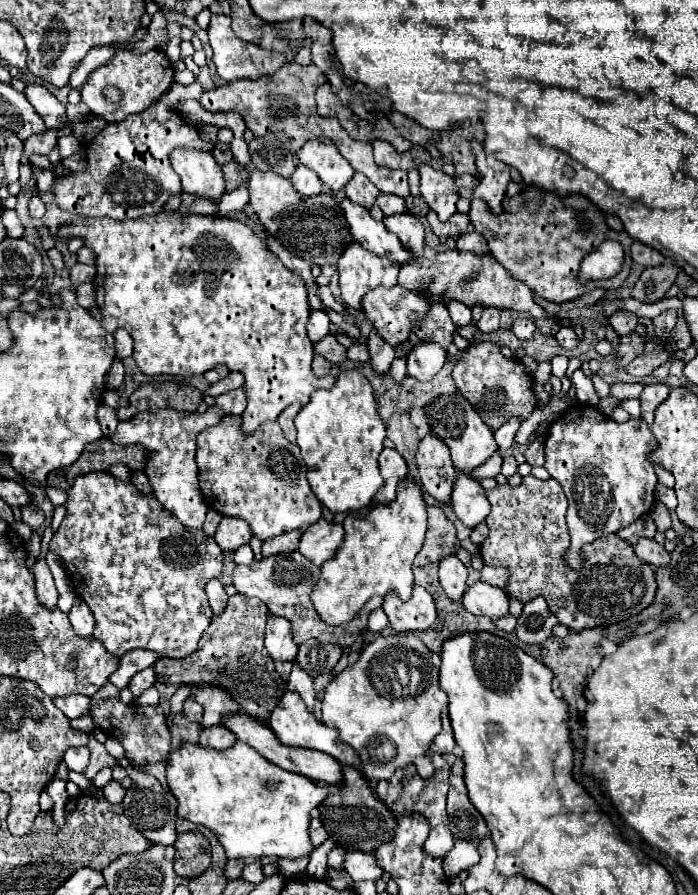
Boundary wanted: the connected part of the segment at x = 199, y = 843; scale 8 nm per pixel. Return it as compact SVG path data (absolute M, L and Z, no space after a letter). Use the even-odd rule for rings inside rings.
M199 832L179 834L175 842L175 872L185 878L201 876L211 864L211 848Z

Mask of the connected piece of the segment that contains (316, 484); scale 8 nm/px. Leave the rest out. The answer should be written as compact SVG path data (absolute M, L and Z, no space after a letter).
M341 372L335 386L331 390L315 390L311 394L311 400L299 416L295 418L297 426L297 444L301 448L303 462L307 464L307 480L311 486L311 492L317 496L317 500L327 506L333 514L337 512L357 512L367 506L371 506L375 492L381 488L383 478L379 474L377 458L383 450L385 440L385 424L377 414L377 404L373 396L373 388L367 382L367 378L359 372Z

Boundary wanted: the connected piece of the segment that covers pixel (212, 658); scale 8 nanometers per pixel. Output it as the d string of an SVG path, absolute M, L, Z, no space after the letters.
M243 594L231 596L227 608L219 616L213 616L209 628L199 640L199 648L191 656L183 660L163 658L159 664L155 664L157 680L175 686L223 686L243 710L247 710L251 716L267 720L287 690L263 646L267 612L267 606L259 598L247 598Z

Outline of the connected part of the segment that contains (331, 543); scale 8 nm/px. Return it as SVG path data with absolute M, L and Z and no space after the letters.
M321 518L303 532L299 542L299 552L321 568L321 564L339 550L341 542L343 542L343 526L329 524Z

